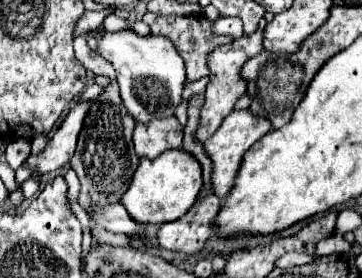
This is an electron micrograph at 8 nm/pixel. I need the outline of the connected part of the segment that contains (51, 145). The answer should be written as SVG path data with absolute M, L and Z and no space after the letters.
M76 103L68 111L60 129L50 137L44 151L38 153L38 155L28 155L26 157L24 163L30 167L32 175L34 173L38 173L40 177L48 175L48 173L64 167L70 161L70 157L74 155L78 133L84 125L84 117L88 115L88 109L90 109L90 103Z

